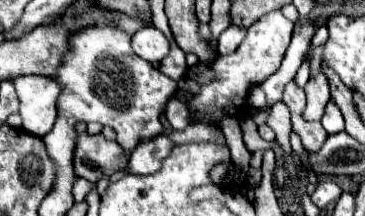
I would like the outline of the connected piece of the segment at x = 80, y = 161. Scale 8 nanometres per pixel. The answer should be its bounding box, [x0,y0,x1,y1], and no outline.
[74,132,128,182]

